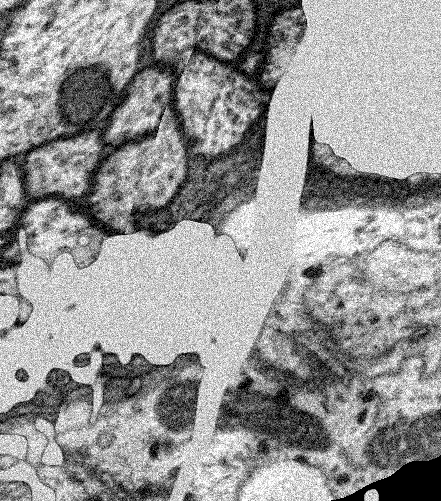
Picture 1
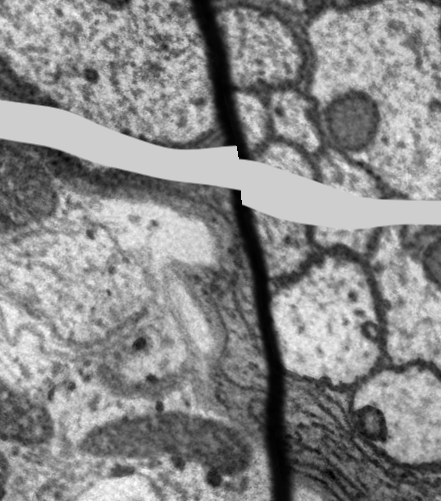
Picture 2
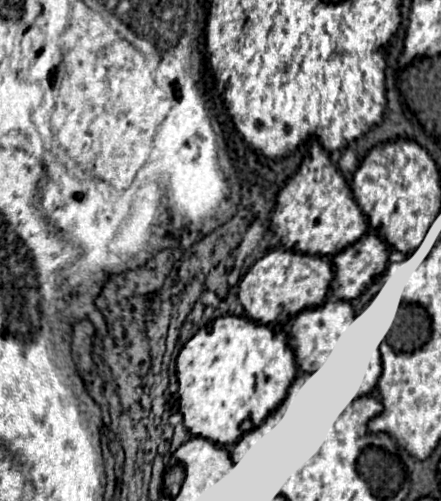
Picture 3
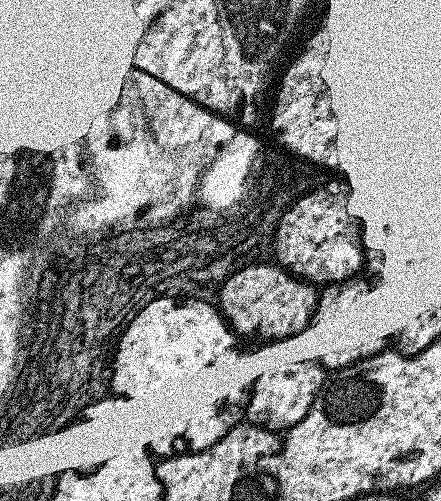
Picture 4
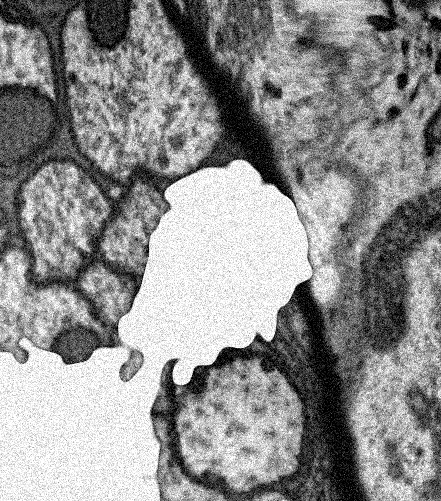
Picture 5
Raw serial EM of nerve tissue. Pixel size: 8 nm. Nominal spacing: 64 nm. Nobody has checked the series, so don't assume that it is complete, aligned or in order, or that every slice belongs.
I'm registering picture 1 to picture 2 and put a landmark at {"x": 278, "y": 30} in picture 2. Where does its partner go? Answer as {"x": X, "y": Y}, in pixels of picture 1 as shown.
{"x": 180, "y": 12}

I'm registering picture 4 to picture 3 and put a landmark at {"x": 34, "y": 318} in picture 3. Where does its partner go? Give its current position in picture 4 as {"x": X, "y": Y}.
{"x": 30, "y": 239}

